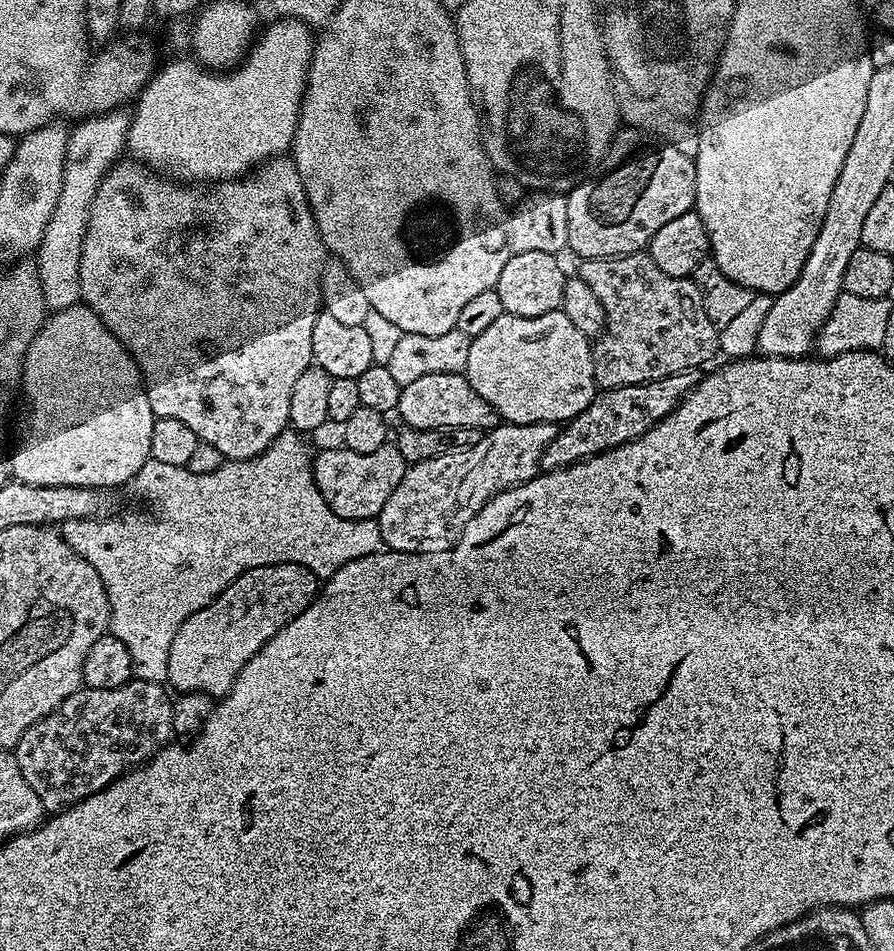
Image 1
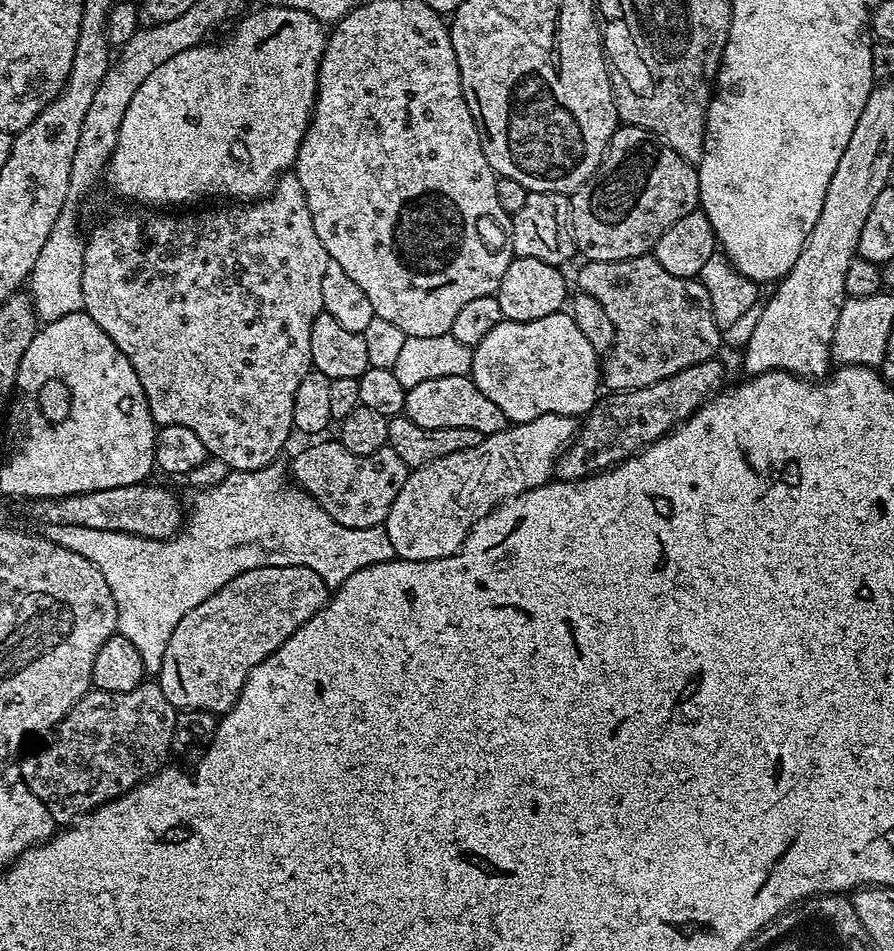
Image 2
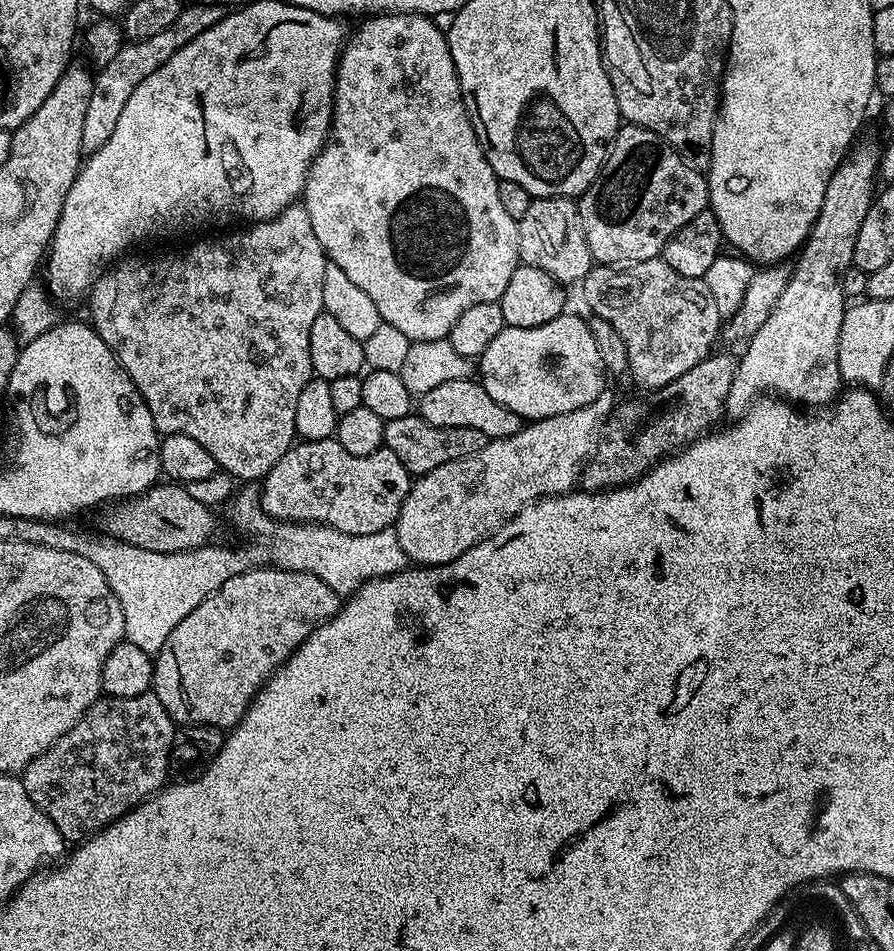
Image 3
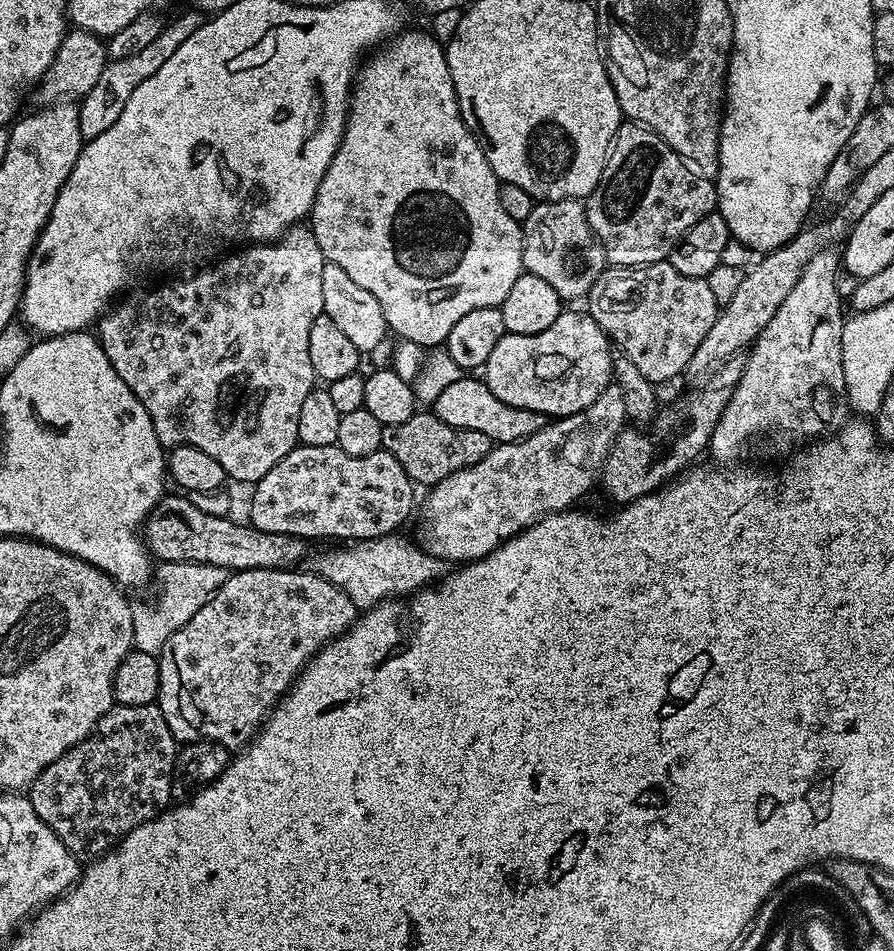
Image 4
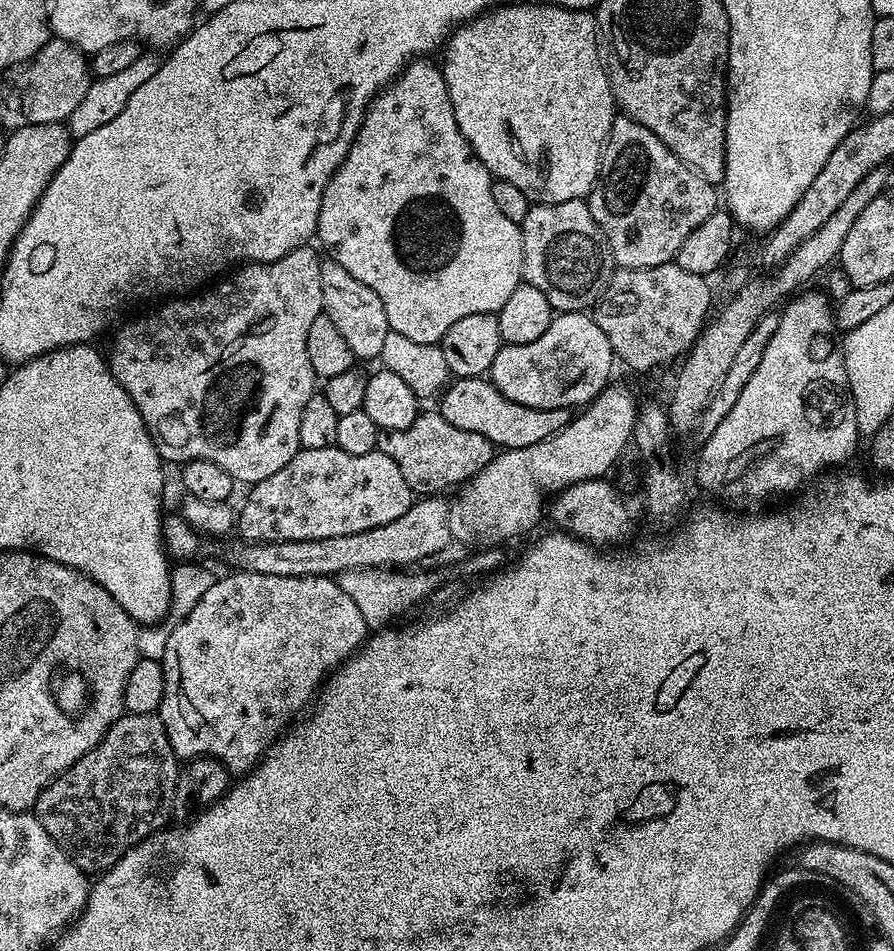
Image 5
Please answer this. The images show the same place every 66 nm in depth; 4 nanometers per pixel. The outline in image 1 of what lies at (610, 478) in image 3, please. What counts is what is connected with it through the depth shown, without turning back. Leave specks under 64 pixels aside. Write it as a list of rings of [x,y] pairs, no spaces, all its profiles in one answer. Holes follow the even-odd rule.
[[[695,371],[679,372],[673,376],[651,380],[648,384],[597,391],[590,406],[586,406],[586,410],[582,410],[582,414],[578,414],[573,420],[567,421],[557,431],[550,446],[542,450],[540,472],[568,468],[580,460],[589,460],[591,456],[600,456],[606,450],[638,439],[681,404],[691,388],[695,388],[697,379]]]

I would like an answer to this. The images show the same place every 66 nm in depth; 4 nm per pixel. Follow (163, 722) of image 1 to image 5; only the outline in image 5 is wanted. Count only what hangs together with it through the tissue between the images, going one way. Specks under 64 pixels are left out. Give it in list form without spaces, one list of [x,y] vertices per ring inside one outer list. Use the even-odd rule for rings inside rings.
[[[125,712],[86,755],[48,783],[36,799],[34,814],[42,822],[42,828],[80,869],[86,874],[96,874],[113,866],[126,850],[159,832],[173,819],[177,775],[178,758],[159,715]]]

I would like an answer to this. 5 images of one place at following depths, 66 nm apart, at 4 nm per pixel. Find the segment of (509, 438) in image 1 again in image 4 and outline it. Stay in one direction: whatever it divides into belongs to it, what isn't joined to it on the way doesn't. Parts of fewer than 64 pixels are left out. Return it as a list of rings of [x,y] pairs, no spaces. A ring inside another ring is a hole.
[[[615,382],[608,385],[598,398],[586,410],[578,414],[561,416],[545,423],[542,430],[522,438],[517,444],[497,444],[490,454],[482,458],[482,462],[474,462],[474,466],[466,466],[450,478],[442,478],[442,482],[431,485],[427,489],[428,497],[424,500],[424,509],[420,516],[424,519],[424,529],[420,532],[419,547],[429,556],[437,556],[439,560],[449,562],[471,562],[481,560],[486,554],[509,540],[522,529],[535,524],[549,512],[562,512],[573,507],[575,500],[580,500],[592,484],[597,483],[608,459],[610,446],[616,435],[626,424],[626,406],[622,402],[622,390],[618,390]]]

